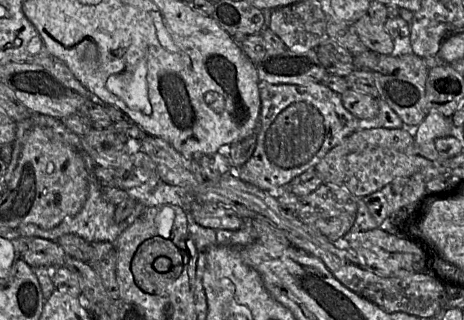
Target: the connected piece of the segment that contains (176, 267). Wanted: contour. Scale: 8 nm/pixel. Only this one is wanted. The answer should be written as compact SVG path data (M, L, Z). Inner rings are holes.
M154 236L144 241L136 250L131 262L131 271L136 284L144 292L151 295L161 295L180 277L184 266L184 252L170 239L162 236ZM159 257L166 257L171 261L171 269L169 271L161 273L154 269L154 262Z

